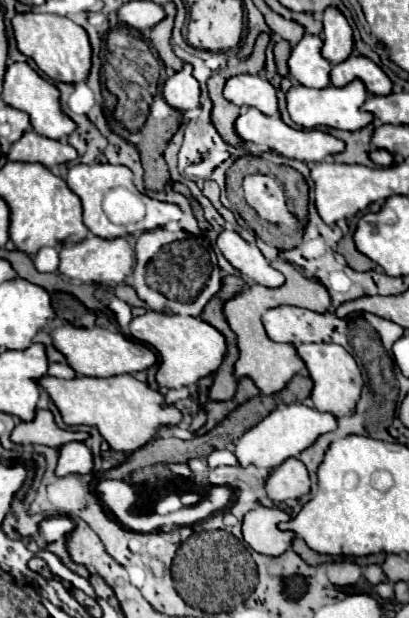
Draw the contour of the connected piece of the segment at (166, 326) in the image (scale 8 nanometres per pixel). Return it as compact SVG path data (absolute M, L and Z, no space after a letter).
M151 310L153 311L146 311L140 317L134 317L128 331L136 341L142 341L158 351L162 361L156 371L156 383L160 387L192 387L198 383L200 377L206 377L218 369L226 355L226 341L220 331L198 317Z

